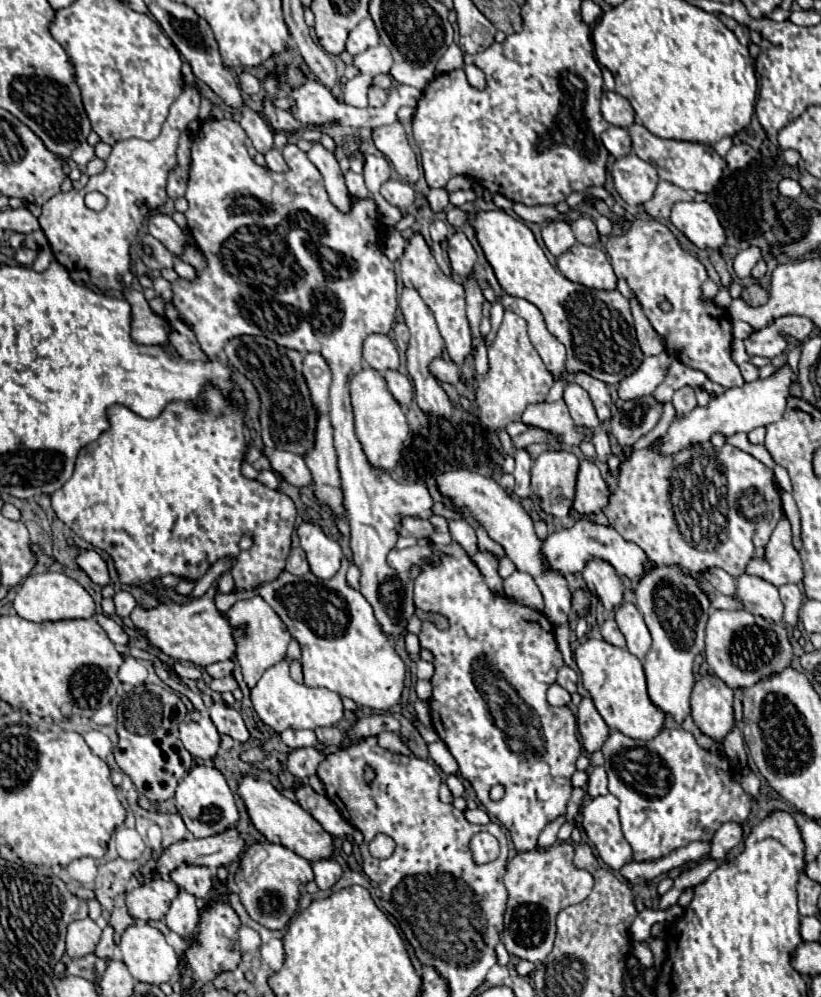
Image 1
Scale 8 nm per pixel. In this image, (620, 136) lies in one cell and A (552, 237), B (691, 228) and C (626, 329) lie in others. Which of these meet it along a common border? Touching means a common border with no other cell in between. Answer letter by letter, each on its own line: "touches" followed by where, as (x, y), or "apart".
A: apart
B: apart
C: apart

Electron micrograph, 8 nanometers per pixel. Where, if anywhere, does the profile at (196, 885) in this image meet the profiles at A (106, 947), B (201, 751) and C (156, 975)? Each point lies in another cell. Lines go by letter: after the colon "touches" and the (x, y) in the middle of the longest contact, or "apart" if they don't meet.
A: apart
B: apart
C: apart

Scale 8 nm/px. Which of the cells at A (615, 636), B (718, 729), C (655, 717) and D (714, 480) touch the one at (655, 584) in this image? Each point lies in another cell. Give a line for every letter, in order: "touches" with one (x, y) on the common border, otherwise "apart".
A: apart
B: touches (690, 695)
C: touches (648, 693)
D: touches (673, 564)

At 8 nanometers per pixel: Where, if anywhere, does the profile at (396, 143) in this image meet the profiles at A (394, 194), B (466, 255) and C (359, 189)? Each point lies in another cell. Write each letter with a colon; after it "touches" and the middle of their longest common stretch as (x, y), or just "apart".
A: touches (405, 181)
B: apart
C: apart

